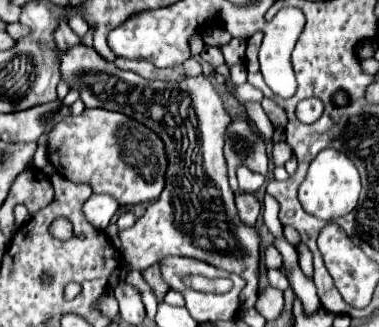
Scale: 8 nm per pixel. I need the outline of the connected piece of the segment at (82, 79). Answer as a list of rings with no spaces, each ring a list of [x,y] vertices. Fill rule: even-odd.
[[[85,44],[67,50],[57,48],[57,60],[61,80],[79,92],[87,108],[115,110],[135,118],[165,144],[167,172],[161,196],[147,206],[145,214],[129,230],[119,232],[125,266],[145,270],[171,254],[199,258],[245,278],[247,286],[241,292],[241,310],[251,308],[259,290],[259,236],[255,228],[247,228],[237,216],[223,158],[225,132],[231,118],[211,80],[205,76],[185,78],[183,82],[145,80],[135,76],[135,72],[117,68]]]

